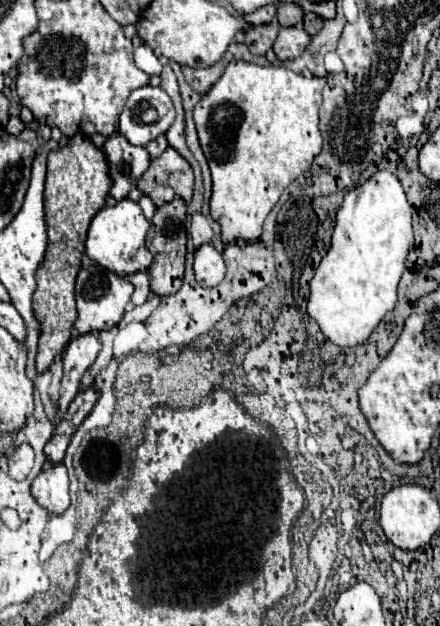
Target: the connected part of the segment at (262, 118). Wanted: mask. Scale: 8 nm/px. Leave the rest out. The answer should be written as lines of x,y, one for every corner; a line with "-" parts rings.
231,60
223,76
209,88
195,106
195,124
203,154
213,178
211,218
221,226
225,244
235,240
259,240
265,216
277,204
283,190
311,168
313,158
321,152
319,106
325,78
295,74
285,66
255,66
245,60

